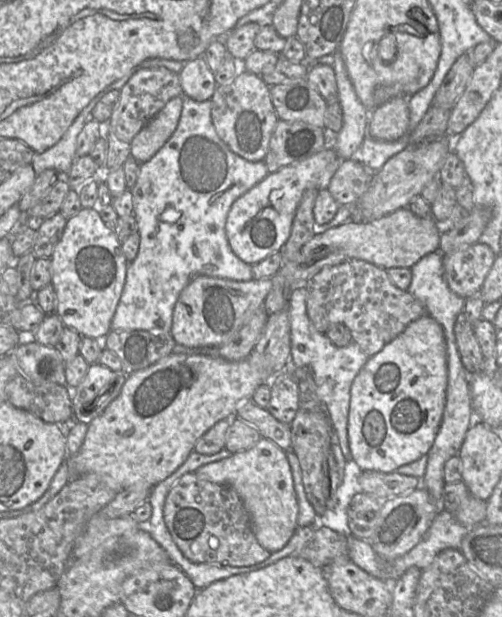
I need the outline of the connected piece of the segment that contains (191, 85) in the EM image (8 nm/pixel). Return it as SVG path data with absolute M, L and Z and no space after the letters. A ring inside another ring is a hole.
M203 56L184 63L178 74L183 91L182 96L188 96L198 102L212 98L217 83L214 72L210 70Z

